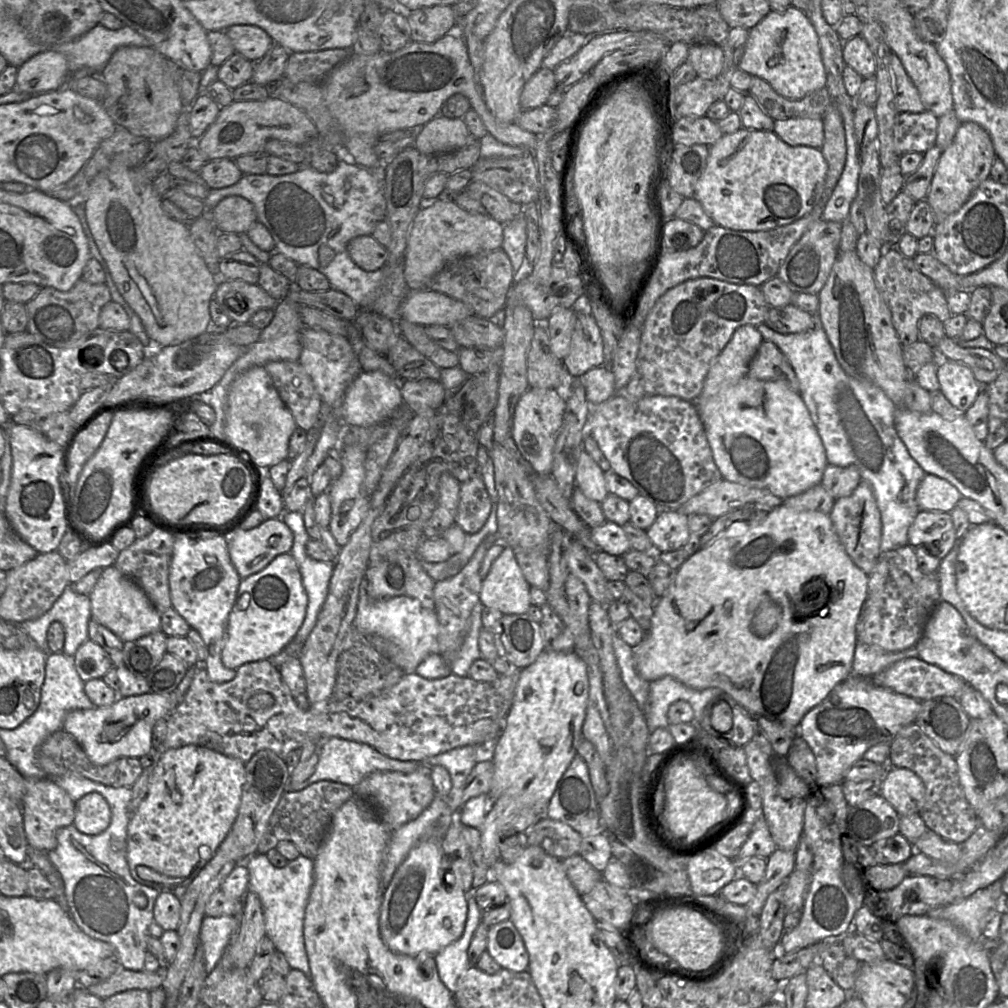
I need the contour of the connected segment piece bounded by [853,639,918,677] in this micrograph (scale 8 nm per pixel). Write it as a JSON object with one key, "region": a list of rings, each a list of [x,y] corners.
{"region":[[[857,639],[853,674],[861,677],[872,677],[894,663],[909,657],[918,657],[915,646],[899,652],[889,652],[879,646],[865,644]]]}

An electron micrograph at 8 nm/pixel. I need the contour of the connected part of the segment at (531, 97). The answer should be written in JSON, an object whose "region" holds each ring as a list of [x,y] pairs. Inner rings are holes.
{"region":[[[540,68],[523,87],[520,104],[523,110],[540,107],[548,101],[557,89],[554,70]]]}

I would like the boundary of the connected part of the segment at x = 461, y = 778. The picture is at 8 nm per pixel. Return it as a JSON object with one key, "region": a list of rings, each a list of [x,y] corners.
{"region":[[[472,745],[448,750],[436,756],[429,757],[422,762],[422,765],[427,765],[429,767],[441,765],[447,769],[452,782],[452,788],[449,795],[451,795],[454,790],[462,787],[475,764],[476,750],[475,746]]]}

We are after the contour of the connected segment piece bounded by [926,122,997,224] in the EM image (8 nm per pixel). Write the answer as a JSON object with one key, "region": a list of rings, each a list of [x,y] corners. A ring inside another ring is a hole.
{"region":[[[975,122],[959,125],[953,142],[941,153],[926,198],[932,208],[935,224],[958,211],[972,192],[990,177],[996,157],[992,139],[982,126]]]}

